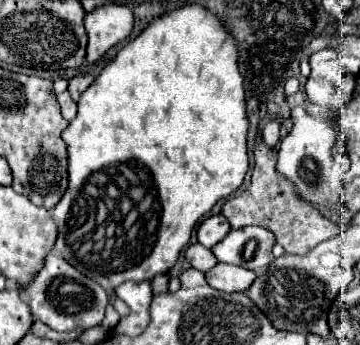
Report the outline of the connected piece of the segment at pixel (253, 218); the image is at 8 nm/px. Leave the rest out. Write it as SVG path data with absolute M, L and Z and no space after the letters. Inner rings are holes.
M259 142L255 146L255 168L253 168L253 176L251 176L251 186L241 196L229 198L223 204L221 214L229 220L229 224L233 228L243 228L243 226L251 226L251 224L263 226L275 234L277 244L281 244L285 248L285 252L307 254L319 242L339 234L339 226L333 220L325 218L311 204L299 200L295 196L291 184L277 174L275 164L277 164L277 150L265 148Z

